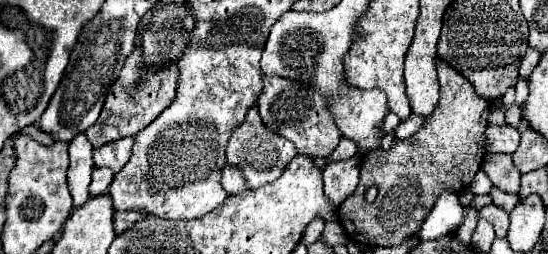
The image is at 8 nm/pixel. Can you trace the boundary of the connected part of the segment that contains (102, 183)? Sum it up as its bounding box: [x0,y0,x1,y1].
[90,167,114,197]

